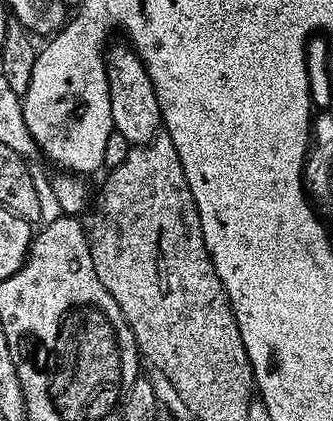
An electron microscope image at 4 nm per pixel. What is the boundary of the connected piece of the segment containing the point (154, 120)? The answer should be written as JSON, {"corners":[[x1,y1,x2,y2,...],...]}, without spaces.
{"corners":[[111,44,106,55,106,74,110,84,110,102,112,103,113,132,124,135,130,146,146,145,163,128,160,103,152,87,146,65,139,59,129,44]]}

